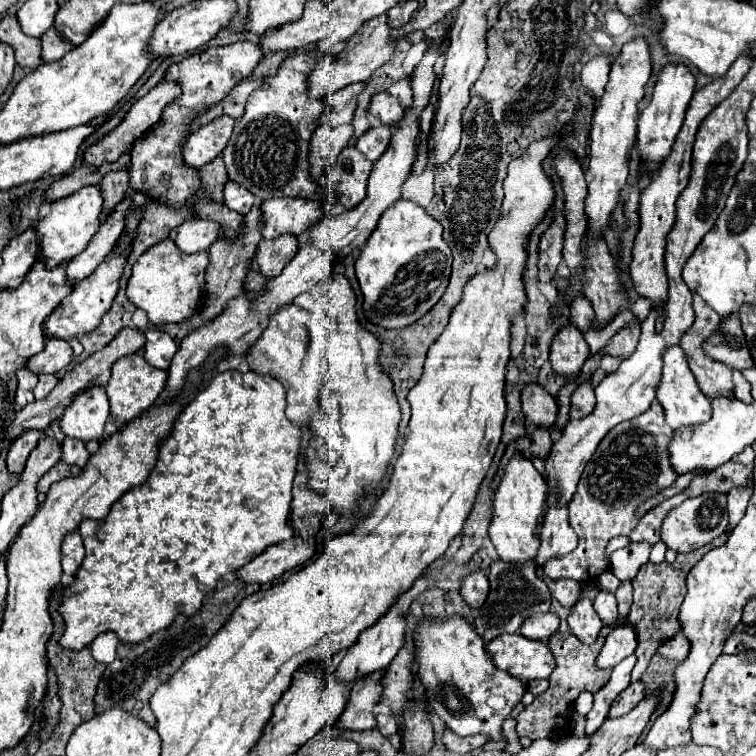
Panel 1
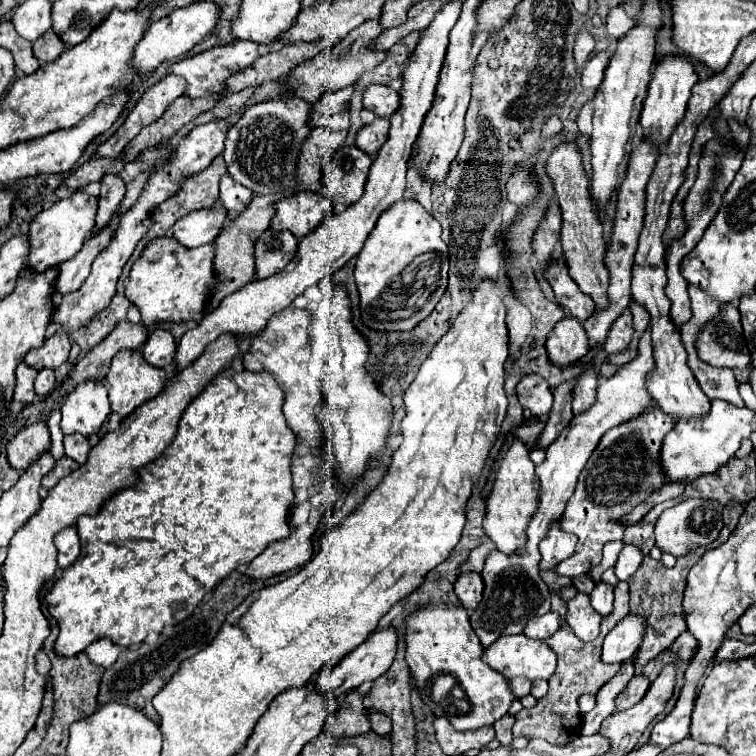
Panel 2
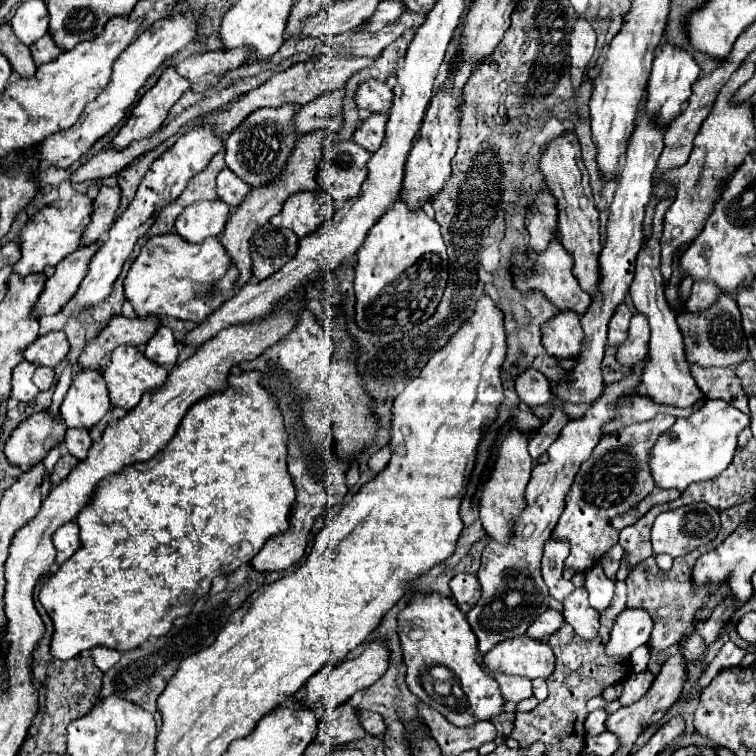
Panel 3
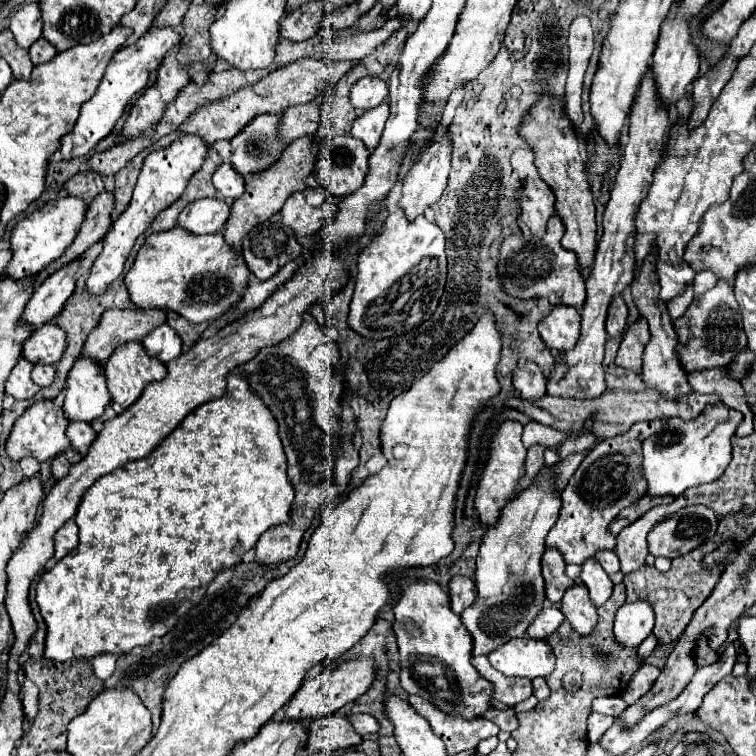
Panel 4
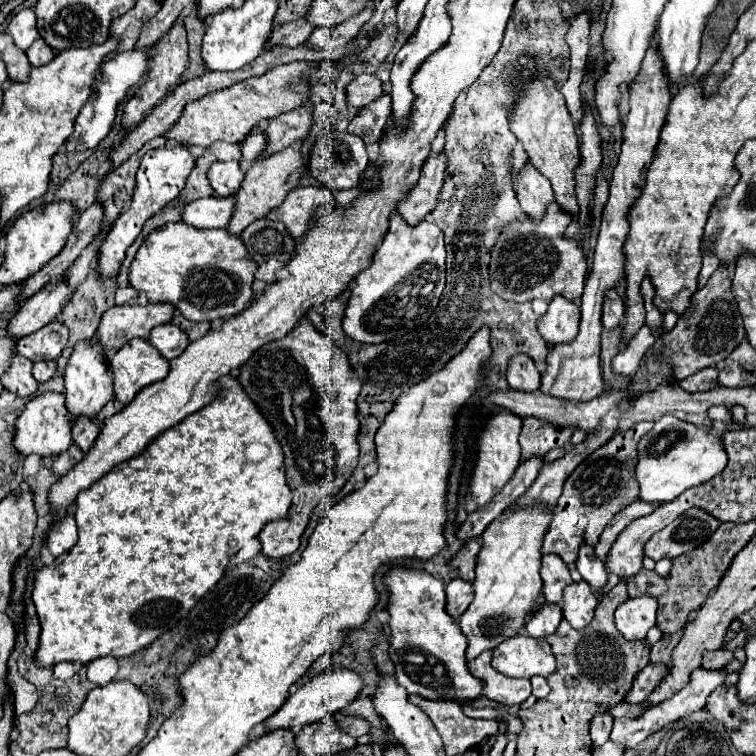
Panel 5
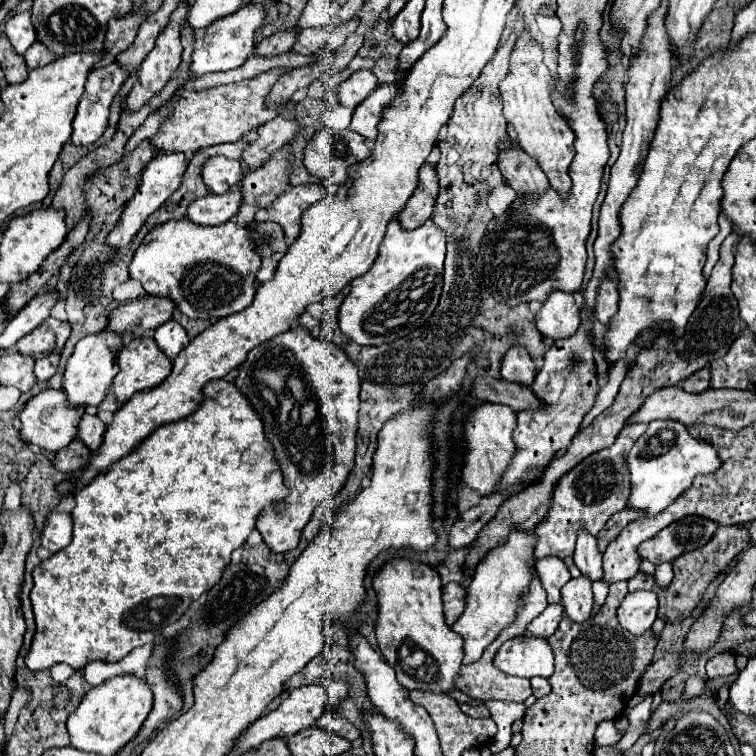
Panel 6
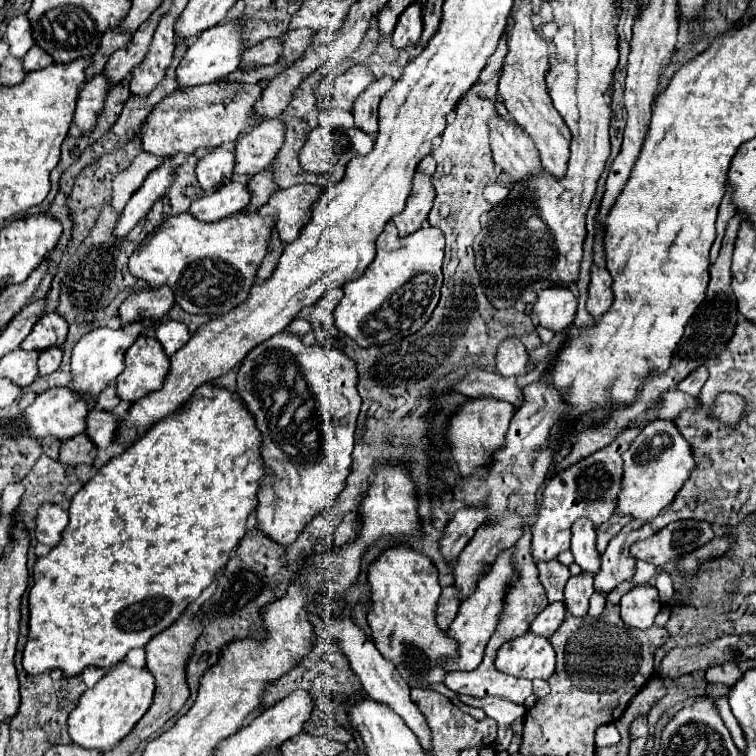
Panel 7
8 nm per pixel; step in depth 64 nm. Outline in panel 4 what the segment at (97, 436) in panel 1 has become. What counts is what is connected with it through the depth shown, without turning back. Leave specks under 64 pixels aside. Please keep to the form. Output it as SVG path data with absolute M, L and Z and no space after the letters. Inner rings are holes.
M78 356L68 372L64 390L64 414L72 420L92 422L110 404L104 368L88 356Z

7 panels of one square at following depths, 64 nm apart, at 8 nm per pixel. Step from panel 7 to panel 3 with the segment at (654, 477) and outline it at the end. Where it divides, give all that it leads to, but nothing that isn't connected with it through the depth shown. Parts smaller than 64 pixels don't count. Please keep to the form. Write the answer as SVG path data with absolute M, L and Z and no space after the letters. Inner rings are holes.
M706 400L704 408L696 410L690 418L676 418L674 426L658 436L648 450L650 474L656 488L686 490L700 480L714 480L730 466L736 450L736 436L750 424L750 416L724 404L722 400Z

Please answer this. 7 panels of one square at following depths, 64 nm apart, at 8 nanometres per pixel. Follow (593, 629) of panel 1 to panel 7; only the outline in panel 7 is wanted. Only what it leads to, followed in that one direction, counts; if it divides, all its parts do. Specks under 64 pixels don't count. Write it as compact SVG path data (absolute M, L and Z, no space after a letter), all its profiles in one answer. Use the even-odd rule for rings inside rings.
M580 572L578 576L570 576L570 580L566 582L564 604L572 616L584 616L588 612L588 600L594 594L592 580L592 572Z

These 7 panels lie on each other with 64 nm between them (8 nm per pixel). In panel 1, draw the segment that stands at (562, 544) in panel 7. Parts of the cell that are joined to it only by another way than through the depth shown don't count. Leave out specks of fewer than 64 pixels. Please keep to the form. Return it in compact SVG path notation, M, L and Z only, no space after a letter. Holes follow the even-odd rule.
M654 402L642 416L612 428L598 444L590 464L586 464L578 490L568 504L568 522L578 534L580 544L572 554L544 564L544 574L548 578L572 578L576 582L596 580L606 570L604 550L608 540L632 532L638 524L638 518L634 516L636 508L676 480L676 474L672 474L668 464L668 440L674 430L668 428L664 414L660 412L660 404Z

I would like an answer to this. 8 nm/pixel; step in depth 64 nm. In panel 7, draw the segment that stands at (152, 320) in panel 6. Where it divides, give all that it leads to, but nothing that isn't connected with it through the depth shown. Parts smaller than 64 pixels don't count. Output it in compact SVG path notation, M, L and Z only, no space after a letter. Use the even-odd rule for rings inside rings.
M160 286L160 288L130 292L128 298L122 302L118 314L122 318L122 324L136 322L142 318L160 320L168 316L172 304L174 304L172 290L168 286Z

